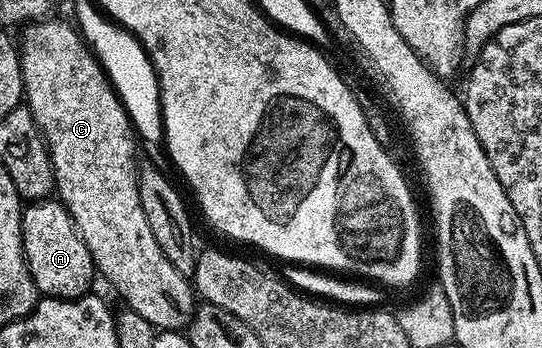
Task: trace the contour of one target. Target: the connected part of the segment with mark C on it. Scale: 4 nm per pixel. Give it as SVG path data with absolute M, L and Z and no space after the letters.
M50 17L28 24L24 28L25 44L19 47L23 103L33 114L37 128L45 139L45 146L49 148L56 198L69 210L77 232L91 253L96 274L100 278L102 275L121 294L125 302L122 304L128 310L139 313L139 317L151 321L155 329L181 331L188 328L193 319L193 313L199 306L198 296L187 276L179 273L179 269L163 257L163 249L159 249L159 241L155 241L155 233L151 233L151 225L139 201L139 139L133 123L88 43L78 28L69 23Z

